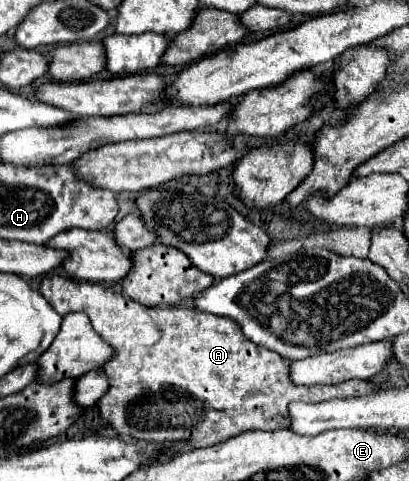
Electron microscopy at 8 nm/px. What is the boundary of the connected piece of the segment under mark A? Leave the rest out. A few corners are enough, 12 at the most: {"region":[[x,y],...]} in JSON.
{"region":[[44,277],[114,349],[96,407],[122,439],[210,447],[282,429],[288,361],[190,307]]}

